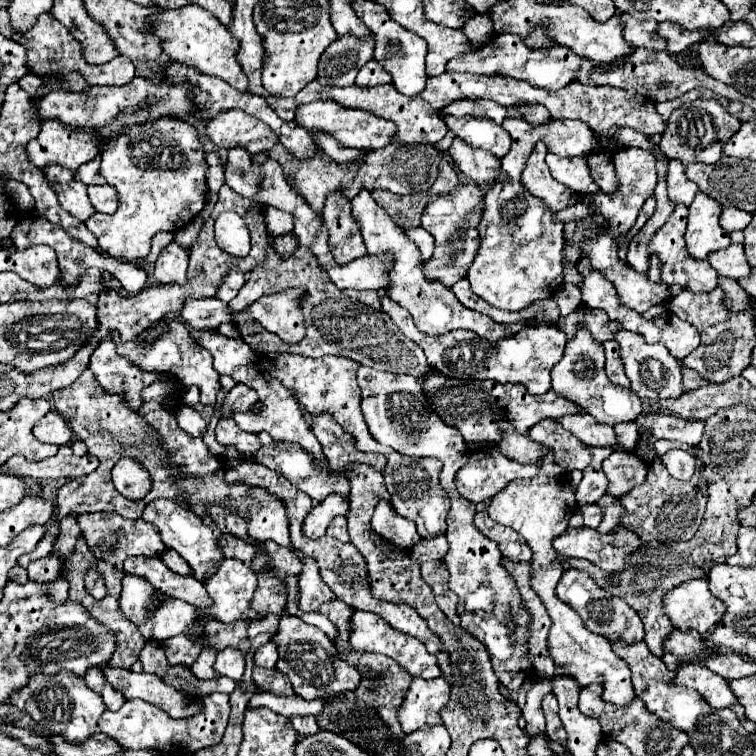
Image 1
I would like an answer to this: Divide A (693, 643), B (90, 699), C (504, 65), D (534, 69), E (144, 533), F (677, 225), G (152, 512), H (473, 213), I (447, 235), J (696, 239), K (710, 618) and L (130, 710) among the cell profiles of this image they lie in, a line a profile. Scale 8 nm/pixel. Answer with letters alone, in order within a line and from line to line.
A
B
C D
E
F
G
H I
J
K
L

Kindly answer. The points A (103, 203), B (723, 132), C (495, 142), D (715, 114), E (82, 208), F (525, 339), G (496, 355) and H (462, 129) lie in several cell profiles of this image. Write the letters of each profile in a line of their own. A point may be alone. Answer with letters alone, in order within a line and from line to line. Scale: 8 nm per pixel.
A
B D
C H
E
F G

